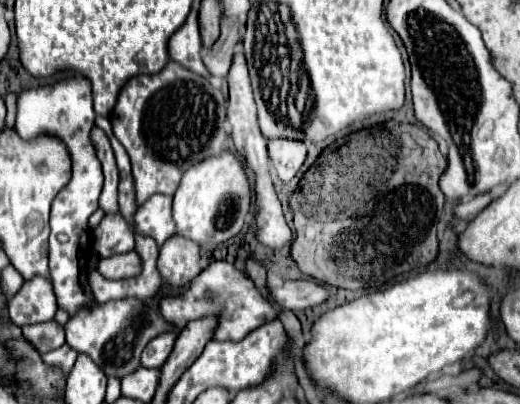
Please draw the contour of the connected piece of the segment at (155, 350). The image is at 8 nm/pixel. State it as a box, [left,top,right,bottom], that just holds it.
[141,333,177,369]

